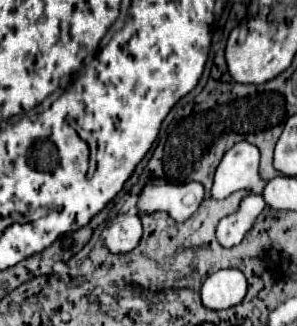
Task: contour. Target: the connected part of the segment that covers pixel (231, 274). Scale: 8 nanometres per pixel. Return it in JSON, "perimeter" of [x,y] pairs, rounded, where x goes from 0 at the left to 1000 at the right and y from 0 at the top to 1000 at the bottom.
{"perimeter":[[[771,822],[737,828],[684,865],[677,914],[684,933],[710,951],[751,951],[798,939],[832,902],[832,859],[811,828]]]}

